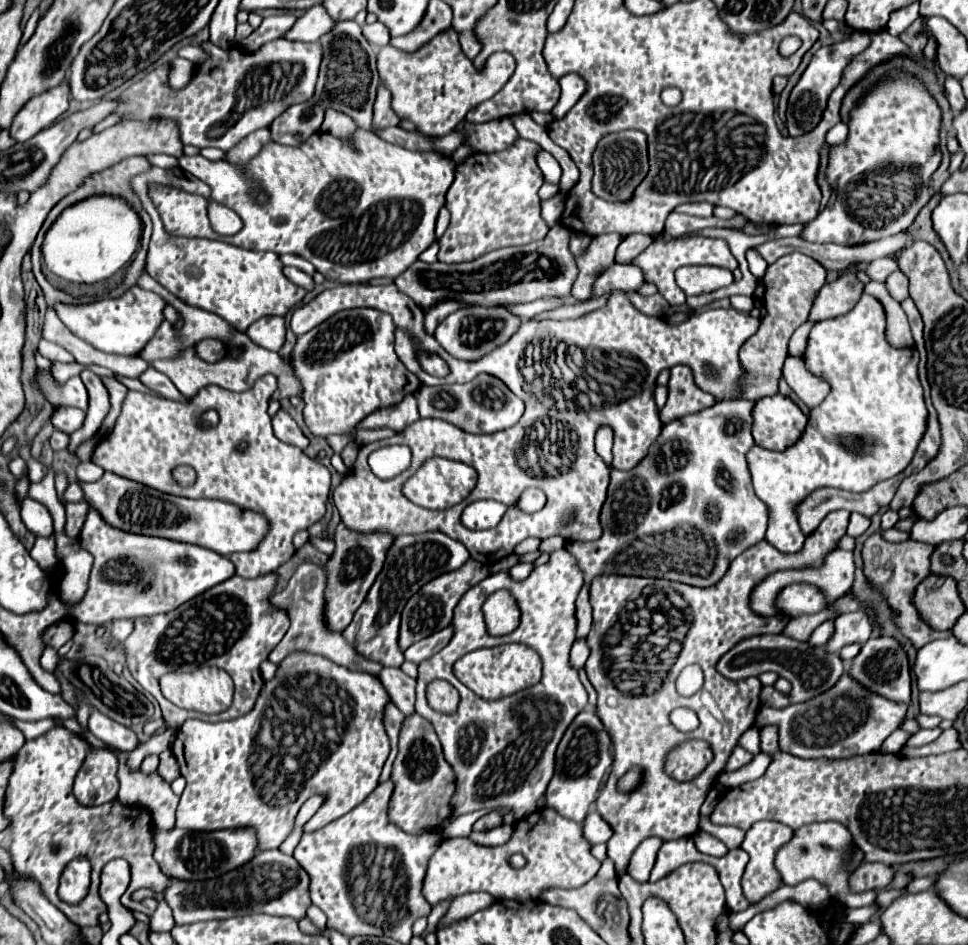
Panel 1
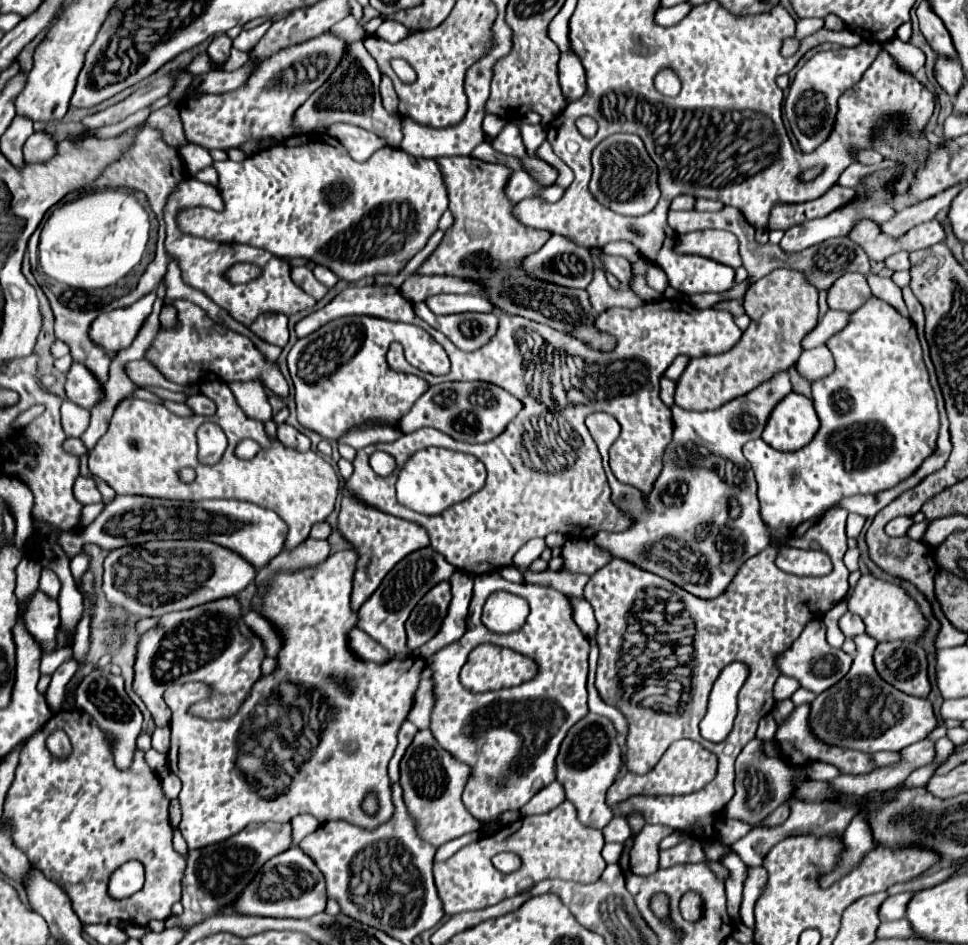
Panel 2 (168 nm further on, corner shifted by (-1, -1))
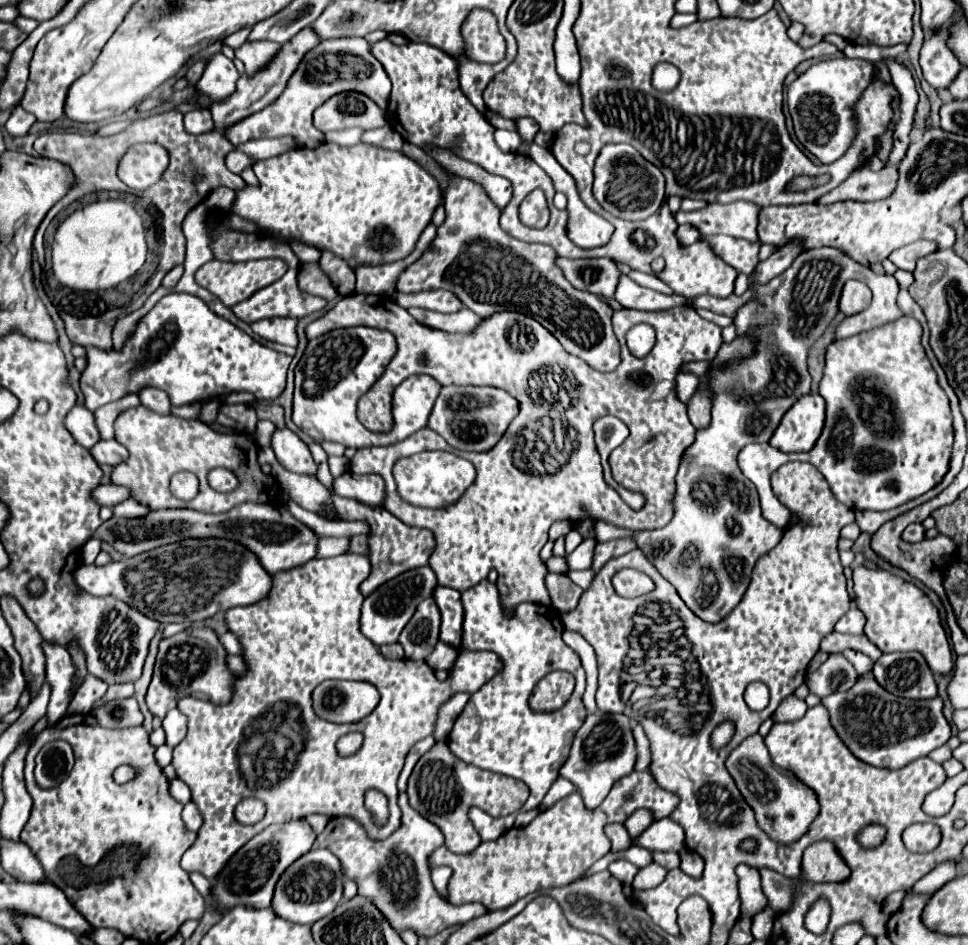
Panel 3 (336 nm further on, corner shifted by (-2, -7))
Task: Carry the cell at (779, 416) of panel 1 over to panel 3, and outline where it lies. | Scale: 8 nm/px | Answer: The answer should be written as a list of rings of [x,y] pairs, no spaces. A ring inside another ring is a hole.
[[[818,393],[800,397],[782,417],[778,429],[770,437],[770,445],[778,451],[810,451],[820,437],[824,425],[824,399]]]

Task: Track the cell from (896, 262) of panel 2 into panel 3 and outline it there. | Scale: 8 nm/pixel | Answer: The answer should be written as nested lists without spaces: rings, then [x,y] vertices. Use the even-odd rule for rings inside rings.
[[[914,241],[902,249],[896,249],[888,259],[898,267],[898,269],[904,269],[904,271],[914,271],[914,265],[920,257],[928,255],[936,251],[936,243],[932,241]]]

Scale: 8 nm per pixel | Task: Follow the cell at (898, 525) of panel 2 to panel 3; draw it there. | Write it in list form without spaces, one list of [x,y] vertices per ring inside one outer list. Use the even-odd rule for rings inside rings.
[[[908,525],[908,529],[904,529],[904,533],[902,533],[902,539],[906,541],[906,543],[918,543],[918,541],[922,541],[924,539],[924,527],[922,525]]]

